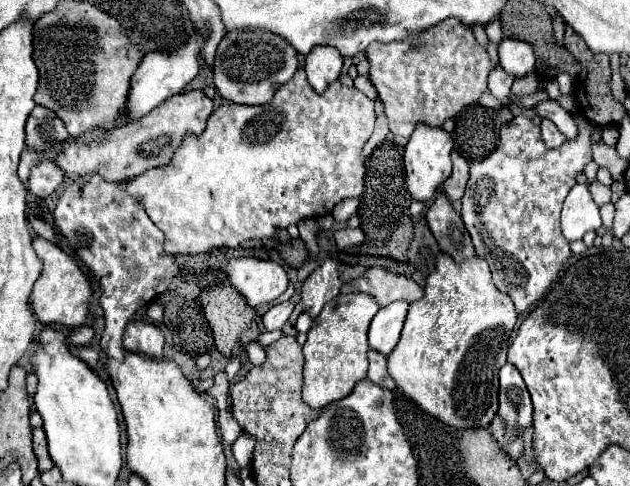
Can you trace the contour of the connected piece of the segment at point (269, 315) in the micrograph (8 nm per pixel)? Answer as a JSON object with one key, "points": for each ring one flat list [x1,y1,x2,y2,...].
{"points":[[285,301,285,303,279,303,279,305,273,305,265,315,263,315,263,325,267,331,275,331,275,329,281,329,289,315,293,313,293,301]]}

